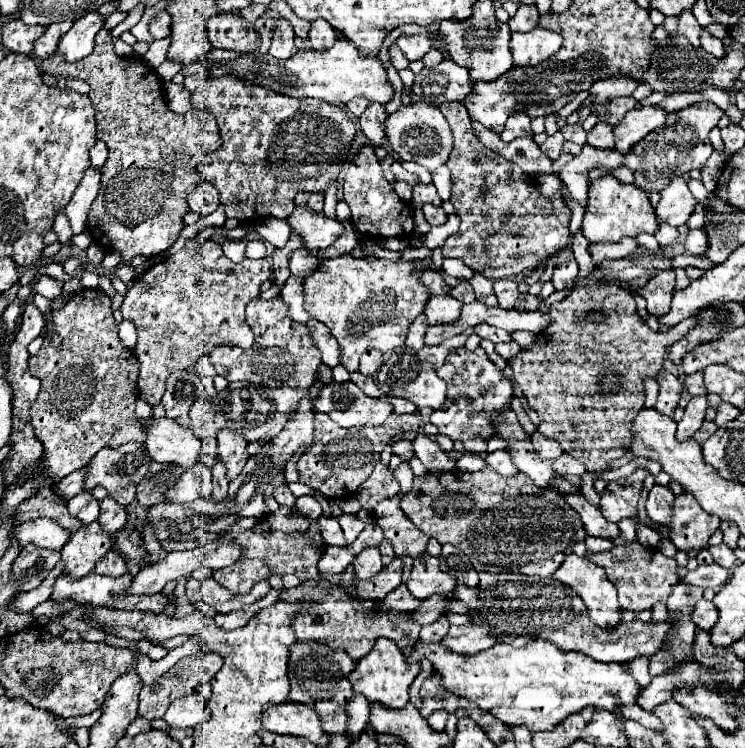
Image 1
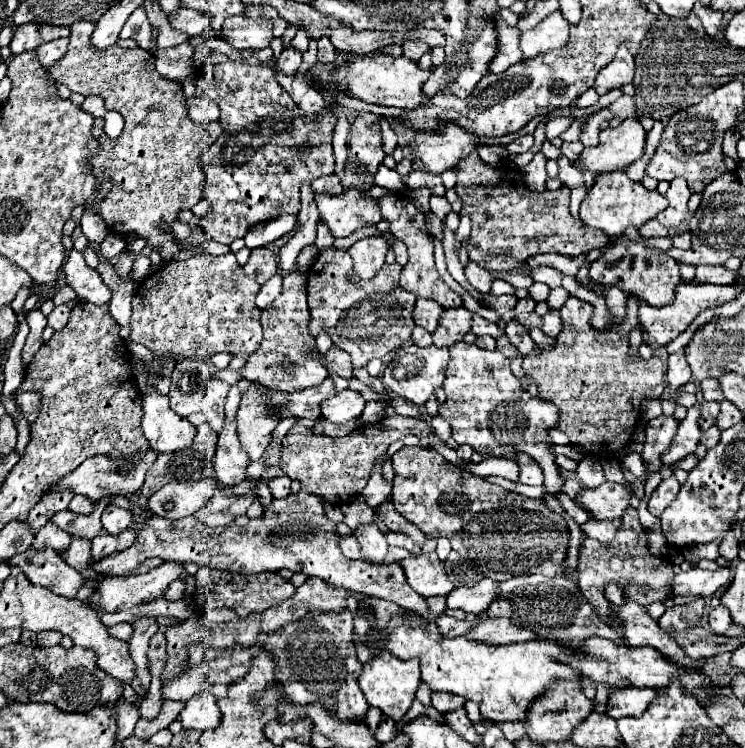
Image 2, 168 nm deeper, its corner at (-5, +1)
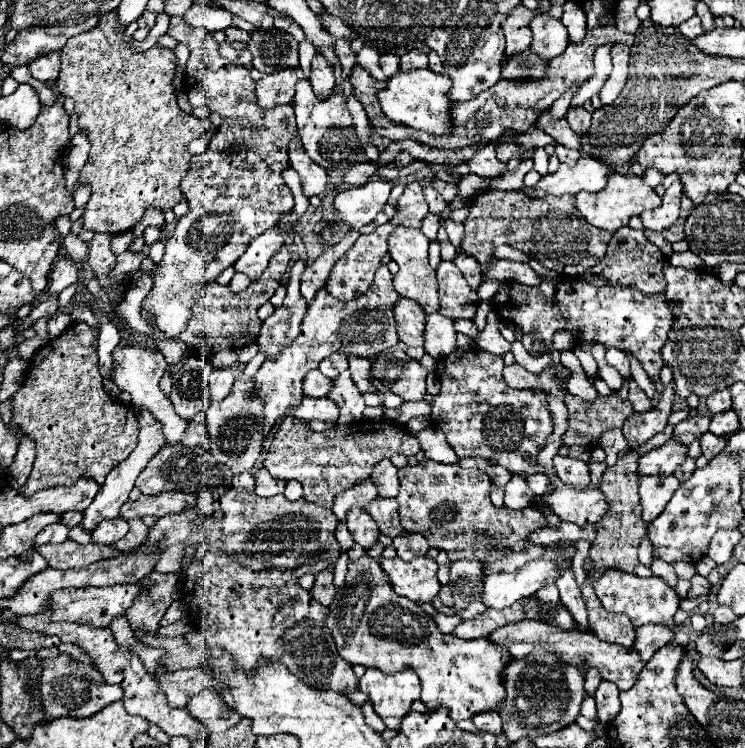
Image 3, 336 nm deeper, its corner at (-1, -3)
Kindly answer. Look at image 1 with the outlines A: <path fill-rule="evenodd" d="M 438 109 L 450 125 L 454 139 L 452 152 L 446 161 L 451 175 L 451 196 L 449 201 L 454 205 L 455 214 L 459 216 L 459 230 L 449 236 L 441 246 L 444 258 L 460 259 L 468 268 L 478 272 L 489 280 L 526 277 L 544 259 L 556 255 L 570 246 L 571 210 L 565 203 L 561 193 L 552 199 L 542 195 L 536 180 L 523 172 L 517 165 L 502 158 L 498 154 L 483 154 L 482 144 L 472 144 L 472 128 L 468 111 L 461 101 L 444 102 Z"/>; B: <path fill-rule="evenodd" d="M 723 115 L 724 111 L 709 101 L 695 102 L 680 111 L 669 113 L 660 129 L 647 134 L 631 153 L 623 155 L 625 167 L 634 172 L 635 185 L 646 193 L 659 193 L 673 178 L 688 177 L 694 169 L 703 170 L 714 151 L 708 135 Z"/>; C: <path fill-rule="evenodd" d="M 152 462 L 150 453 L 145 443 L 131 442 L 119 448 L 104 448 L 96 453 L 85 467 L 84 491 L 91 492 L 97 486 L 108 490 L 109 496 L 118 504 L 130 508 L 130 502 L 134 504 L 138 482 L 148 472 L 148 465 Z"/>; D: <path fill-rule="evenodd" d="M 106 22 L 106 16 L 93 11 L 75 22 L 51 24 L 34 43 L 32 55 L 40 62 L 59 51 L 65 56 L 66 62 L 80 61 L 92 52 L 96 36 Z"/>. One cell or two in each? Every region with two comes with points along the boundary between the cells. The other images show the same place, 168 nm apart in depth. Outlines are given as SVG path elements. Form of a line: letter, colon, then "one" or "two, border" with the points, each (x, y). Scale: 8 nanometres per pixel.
A: one
B: one
C: one
D: two, border (74, 22), (71, 28), (59, 40), (57, 50)

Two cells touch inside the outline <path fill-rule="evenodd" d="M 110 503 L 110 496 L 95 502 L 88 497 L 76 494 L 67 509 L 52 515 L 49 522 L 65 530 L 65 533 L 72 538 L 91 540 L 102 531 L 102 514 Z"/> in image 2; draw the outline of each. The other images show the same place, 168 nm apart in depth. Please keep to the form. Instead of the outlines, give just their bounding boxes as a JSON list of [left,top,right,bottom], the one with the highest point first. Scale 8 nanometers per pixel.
[[67,494,96,515],[49,496,111,540]]

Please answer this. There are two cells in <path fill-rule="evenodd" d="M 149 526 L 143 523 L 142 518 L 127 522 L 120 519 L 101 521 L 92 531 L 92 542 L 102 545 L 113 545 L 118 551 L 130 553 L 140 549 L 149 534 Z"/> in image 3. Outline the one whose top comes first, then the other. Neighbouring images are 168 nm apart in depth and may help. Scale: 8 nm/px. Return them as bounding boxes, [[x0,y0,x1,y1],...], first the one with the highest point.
[[92,519,129,545],[113,518,150,553]]

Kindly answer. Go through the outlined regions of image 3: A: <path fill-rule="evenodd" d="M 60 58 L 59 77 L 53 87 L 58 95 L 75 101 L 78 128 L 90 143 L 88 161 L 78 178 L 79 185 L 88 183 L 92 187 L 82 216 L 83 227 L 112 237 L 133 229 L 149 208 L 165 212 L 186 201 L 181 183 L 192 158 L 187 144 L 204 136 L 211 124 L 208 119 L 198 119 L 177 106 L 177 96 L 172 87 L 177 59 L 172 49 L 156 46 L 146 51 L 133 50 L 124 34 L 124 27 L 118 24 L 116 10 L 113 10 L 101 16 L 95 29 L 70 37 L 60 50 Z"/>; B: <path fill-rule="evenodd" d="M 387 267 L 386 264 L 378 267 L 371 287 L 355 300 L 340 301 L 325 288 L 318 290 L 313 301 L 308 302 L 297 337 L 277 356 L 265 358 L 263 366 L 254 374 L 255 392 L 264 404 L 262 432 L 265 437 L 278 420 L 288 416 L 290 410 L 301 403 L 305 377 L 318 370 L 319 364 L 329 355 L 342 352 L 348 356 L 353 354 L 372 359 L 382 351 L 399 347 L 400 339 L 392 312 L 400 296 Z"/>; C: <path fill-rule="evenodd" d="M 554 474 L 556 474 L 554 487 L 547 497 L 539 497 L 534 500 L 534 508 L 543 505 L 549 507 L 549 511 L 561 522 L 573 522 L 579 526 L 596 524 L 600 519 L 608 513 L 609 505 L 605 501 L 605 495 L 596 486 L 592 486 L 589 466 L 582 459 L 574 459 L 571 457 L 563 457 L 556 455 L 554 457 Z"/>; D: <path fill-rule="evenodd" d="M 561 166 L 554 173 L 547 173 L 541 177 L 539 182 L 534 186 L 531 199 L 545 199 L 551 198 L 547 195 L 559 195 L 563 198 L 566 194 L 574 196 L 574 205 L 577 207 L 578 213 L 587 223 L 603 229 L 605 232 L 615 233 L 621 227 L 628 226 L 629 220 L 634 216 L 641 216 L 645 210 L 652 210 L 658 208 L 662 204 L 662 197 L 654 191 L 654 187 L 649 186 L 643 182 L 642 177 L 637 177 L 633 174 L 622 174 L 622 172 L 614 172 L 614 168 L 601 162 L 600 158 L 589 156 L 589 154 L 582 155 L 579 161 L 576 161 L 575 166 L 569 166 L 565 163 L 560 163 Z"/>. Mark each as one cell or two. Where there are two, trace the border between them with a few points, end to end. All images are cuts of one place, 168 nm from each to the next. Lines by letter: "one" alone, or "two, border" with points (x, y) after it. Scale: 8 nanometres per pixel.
A: one
B: one
C: two, border (557, 481), (562, 481), (574, 488), (581, 489), (591, 486)
D: two, border (614, 172), (608, 175), (606, 185), (601, 190), (596, 192), (583, 190), (574, 196)

